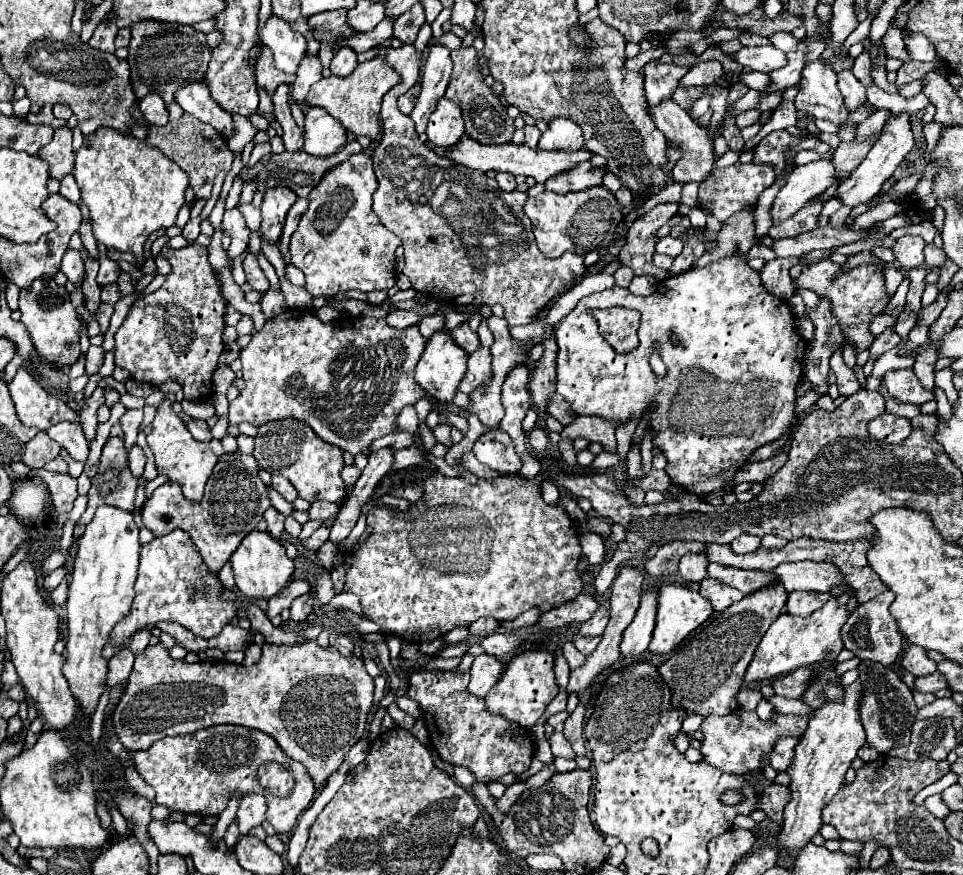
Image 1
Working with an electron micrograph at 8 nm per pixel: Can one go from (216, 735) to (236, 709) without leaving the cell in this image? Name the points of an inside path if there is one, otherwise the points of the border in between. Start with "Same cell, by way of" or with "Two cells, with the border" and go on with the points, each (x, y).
Two cells, with the border (162, 740), (166, 737), (184, 736), (198, 732), (211, 726), (232, 724), (260, 730), (274, 738), (278, 745)

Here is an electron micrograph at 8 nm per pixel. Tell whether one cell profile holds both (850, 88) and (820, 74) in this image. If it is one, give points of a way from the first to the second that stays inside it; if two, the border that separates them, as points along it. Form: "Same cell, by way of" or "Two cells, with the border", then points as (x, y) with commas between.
Two cells, with the border (838, 73), (838, 87), (841, 91), (841, 94), (843, 95), (845, 106), (847, 107), (847, 110), (850, 113)

